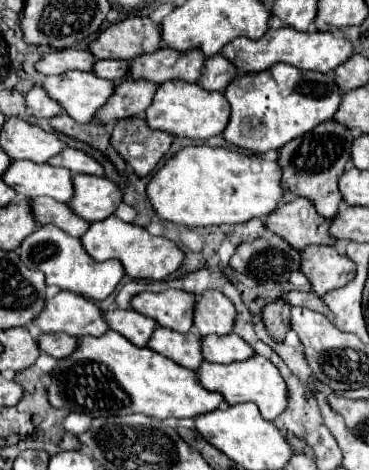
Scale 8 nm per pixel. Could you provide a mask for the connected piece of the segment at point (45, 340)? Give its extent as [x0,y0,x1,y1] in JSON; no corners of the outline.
[39,333,79,359]

